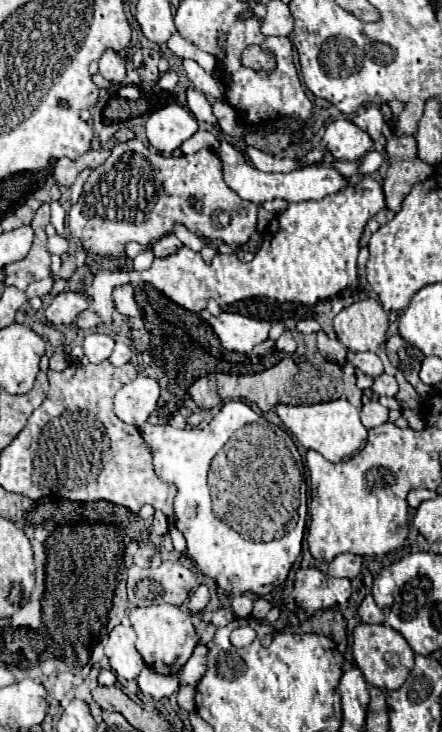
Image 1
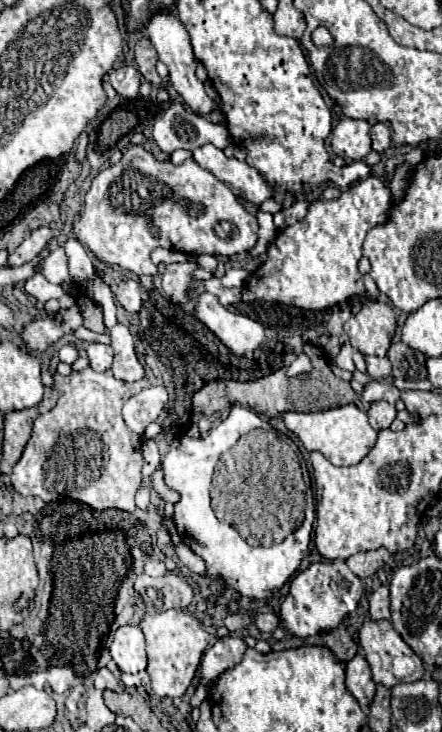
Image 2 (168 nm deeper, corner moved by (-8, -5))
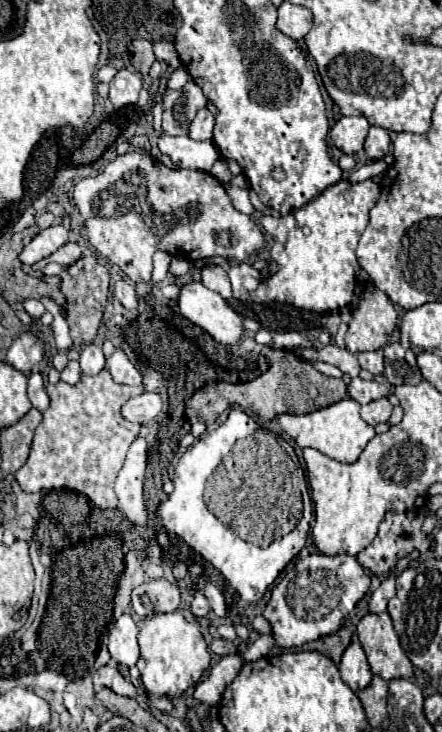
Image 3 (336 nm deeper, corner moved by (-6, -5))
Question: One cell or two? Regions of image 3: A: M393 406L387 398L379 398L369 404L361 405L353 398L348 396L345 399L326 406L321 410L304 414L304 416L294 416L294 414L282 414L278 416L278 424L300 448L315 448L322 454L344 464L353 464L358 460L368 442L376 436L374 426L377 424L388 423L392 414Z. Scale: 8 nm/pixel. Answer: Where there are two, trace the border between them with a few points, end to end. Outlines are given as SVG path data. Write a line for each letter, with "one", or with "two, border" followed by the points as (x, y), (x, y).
A: two, border (361, 405), (360, 416), (373, 427)

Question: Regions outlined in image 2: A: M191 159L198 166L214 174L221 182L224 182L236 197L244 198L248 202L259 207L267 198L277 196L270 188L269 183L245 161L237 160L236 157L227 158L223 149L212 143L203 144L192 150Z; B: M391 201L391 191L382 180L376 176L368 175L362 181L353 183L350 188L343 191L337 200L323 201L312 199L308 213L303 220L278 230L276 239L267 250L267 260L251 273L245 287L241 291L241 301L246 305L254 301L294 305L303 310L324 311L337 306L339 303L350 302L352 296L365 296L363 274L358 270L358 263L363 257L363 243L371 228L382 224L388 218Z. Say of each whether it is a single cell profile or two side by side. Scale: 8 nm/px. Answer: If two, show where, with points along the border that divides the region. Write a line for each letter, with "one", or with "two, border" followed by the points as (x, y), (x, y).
A: one
B: one

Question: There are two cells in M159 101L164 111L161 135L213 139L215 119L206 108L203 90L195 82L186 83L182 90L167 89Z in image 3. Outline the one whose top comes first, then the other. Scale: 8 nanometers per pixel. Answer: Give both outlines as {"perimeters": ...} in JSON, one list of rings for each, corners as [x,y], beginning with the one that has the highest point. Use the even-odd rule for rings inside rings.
{"perimeters":[[[[193,81],[182,90],[167,89],[159,101],[164,111],[161,135],[173,137],[189,136],[196,109],[206,107],[208,102],[203,90]]],[[[206,107],[196,109],[194,120],[190,125],[189,137],[194,140],[213,139],[215,119]]]]}

